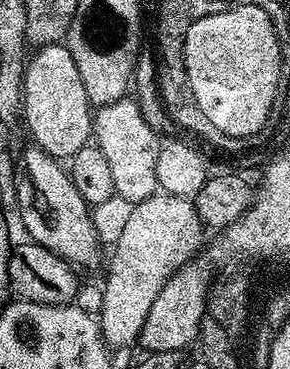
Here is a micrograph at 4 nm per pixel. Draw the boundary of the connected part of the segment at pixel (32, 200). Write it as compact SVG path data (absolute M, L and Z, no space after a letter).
M30 147L26 158L20 161L21 172L17 174L18 184L18 219L26 228L31 242L48 247L48 251L62 257L70 265L82 269L94 269L103 264L103 242L99 240L94 226L91 206L76 191L76 183L72 183L69 172L62 169L57 160L37 147Z

